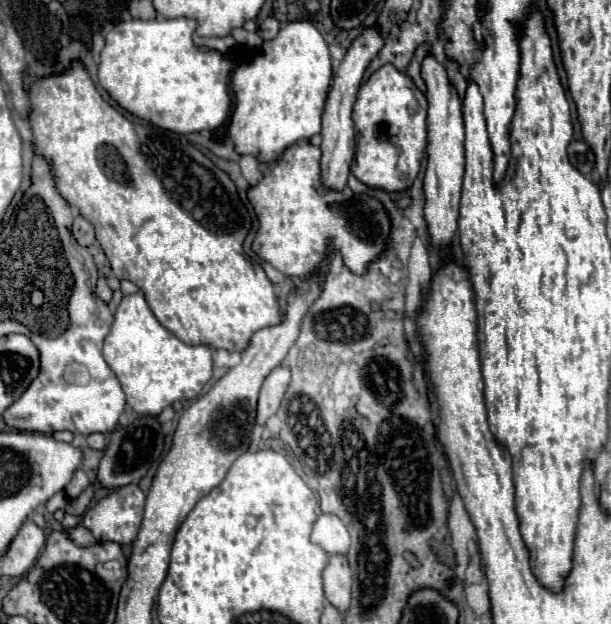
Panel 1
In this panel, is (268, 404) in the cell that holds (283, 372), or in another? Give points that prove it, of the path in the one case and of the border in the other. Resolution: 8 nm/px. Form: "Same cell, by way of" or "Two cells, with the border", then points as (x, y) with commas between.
Same cell, by way of (274, 388)

